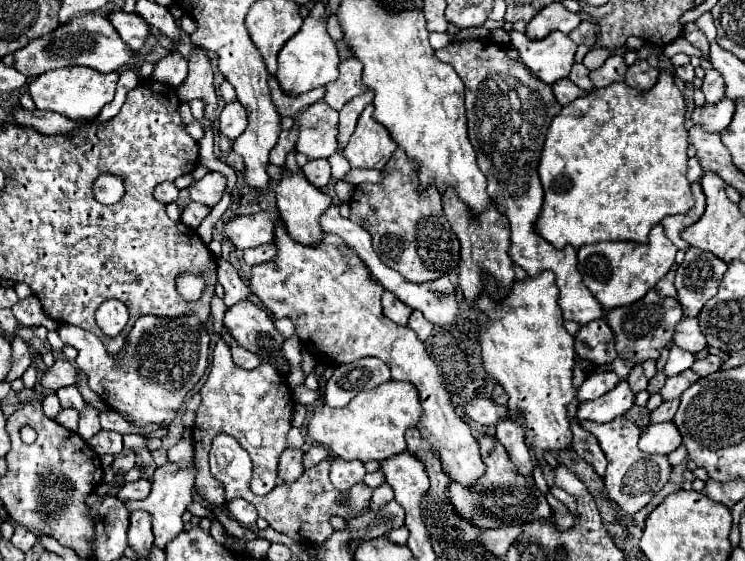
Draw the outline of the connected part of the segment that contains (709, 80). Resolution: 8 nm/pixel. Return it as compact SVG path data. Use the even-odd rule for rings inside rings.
M709 68L705 72L705 78L703 78L703 86L701 86L703 94L705 94L705 100L707 104L715 104L723 98L723 92L725 92L725 86L723 86L723 78L719 76L717 70Z

